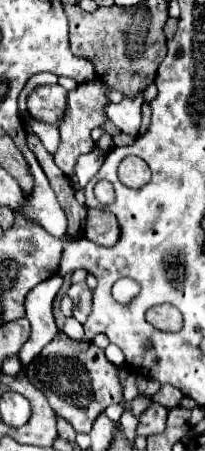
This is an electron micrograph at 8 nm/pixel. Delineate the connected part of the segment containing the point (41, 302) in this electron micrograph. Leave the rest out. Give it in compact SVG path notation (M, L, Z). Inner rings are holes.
M57 274L55 278L45 280L33 292L27 294L25 312L27 312L27 320L31 322L31 336L23 344L23 348L19 350L19 360L21 360L23 368L27 368L27 364L59 332L57 324L55 324L55 318L53 318L53 300L55 300L61 284L63 284L63 276Z

